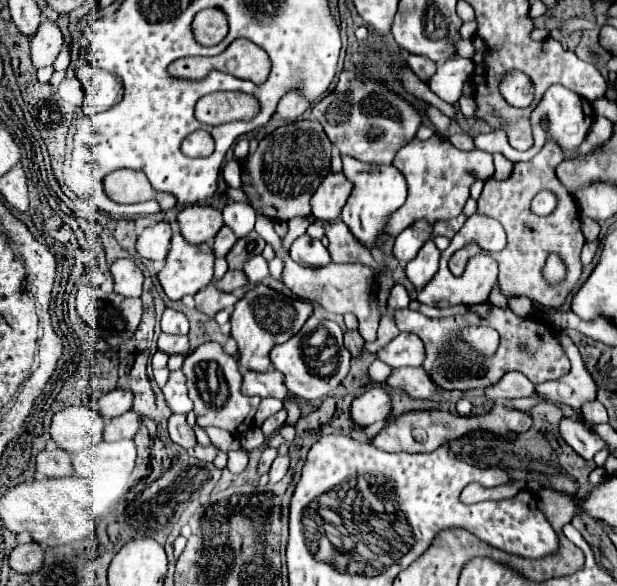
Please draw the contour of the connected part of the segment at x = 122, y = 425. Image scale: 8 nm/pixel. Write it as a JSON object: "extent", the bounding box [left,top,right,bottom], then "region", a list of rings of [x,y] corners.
{"extent":[105,410,141,442],"region":[[[129,410],[125,414],[121,414],[121,418],[113,418],[105,422],[105,442],[115,442],[115,440],[123,440],[123,438],[133,438],[137,434],[141,426],[141,418],[137,412]]]}

